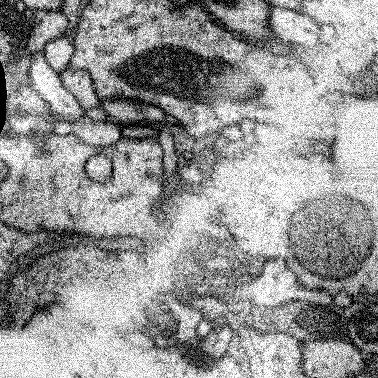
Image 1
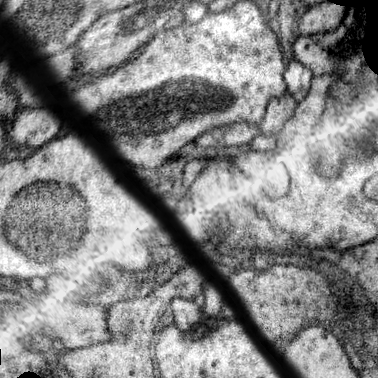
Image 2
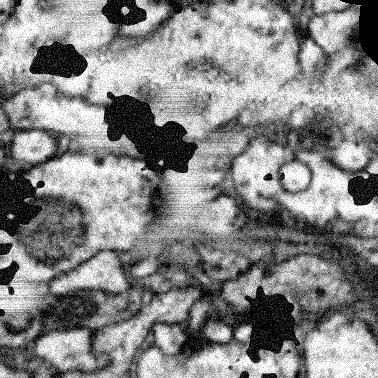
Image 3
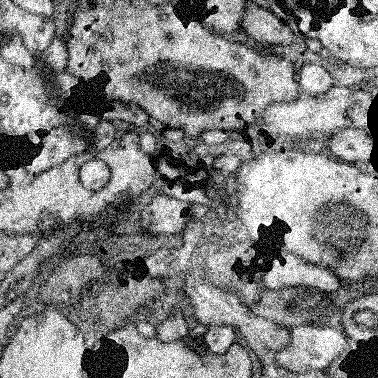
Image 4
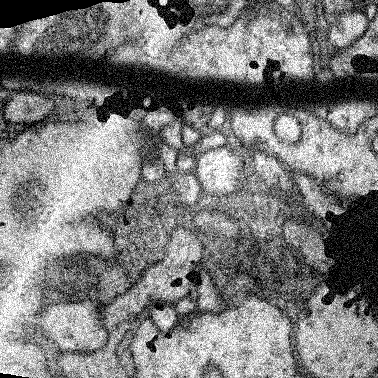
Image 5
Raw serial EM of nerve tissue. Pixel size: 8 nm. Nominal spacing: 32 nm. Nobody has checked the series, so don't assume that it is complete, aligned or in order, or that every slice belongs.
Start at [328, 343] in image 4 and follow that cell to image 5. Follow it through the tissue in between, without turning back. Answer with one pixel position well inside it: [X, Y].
[74, 328]

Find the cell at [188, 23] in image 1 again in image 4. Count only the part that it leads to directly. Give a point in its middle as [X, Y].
[160, 57]

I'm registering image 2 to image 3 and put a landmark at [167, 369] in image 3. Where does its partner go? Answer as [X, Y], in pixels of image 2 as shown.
[184, 347]

